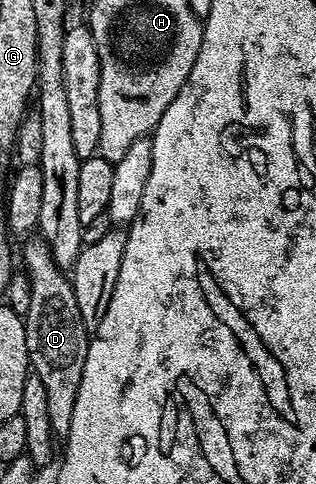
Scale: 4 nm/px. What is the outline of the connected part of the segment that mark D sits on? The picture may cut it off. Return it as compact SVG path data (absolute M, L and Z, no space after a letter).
M28 239L23 245L22 269L30 279L30 311L24 317L28 363L34 376L42 379L42 387L46 390L52 436L64 439L74 419L74 399L78 399L78 383L82 383L90 333L84 328L82 315L78 315L69 274L54 263L47 243L43 239Z

